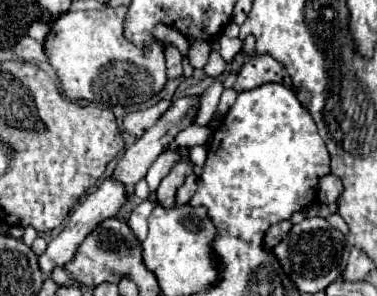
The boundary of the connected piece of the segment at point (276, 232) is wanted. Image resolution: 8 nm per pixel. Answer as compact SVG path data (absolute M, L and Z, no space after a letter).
M283 220L283 222L277 222L277 224L269 226L269 228L267 228L267 232L265 232L265 238L263 238L263 240L265 240L265 248L269 250L269 248L277 246L277 244L287 236L289 228L291 228L291 222L287 222L287 220Z

